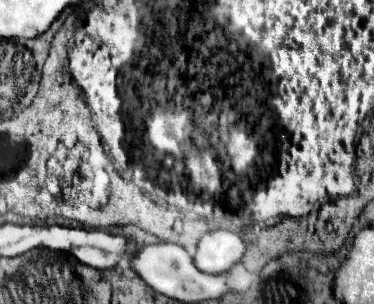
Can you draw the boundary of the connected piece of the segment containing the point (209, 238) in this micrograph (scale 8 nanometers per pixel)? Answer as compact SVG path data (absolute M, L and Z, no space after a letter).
M216 230L202 236L194 262L202 272L220 274L238 264L246 254L246 242L230 230Z

